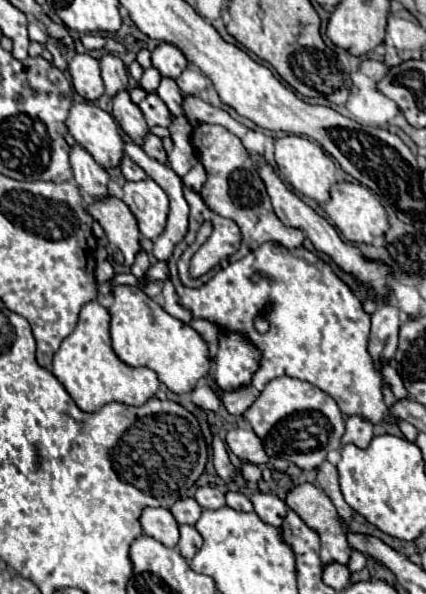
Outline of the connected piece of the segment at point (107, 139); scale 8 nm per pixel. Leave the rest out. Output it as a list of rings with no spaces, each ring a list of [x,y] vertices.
[[[72,103],[70,107],[70,115],[68,119],[64,121],[66,125],[66,131],[74,137],[74,141],[86,149],[94,161],[102,167],[116,167],[122,159],[122,145],[124,145],[124,139],[122,139],[122,131],[118,127],[118,123],[114,121],[112,115],[108,115],[106,111],[102,111],[100,107],[96,107],[94,103]]]

